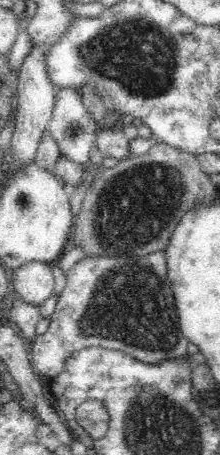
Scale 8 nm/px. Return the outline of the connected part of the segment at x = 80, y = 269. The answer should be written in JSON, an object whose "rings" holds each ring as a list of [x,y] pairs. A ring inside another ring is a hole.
{"rings":[[[166,251],[151,252],[151,255],[138,255],[138,256],[85,256],[80,259],[79,262],[75,263],[66,272],[65,289],[62,290],[60,296],[58,296],[58,303],[55,308],[55,312],[50,317],[51,324],[49,329],[38,335],[31,340],[33,347],[31,347],[31,363],[33,363],[33,372],[37,375],[45,375],[46,377],[54,378],[60,375],[66,367],[66,362],[75,353],[86,349],[87,347],[101,347],[113,351],[122,352],[124,355],[130,356],[139,362],[145,364],[158,365],[160,362],[182,362],[183,359],[187,359],[187,349],[189,342],[187,338],[183,336],[181,329],[179,329],[179,319],[177,314],[177,308],[173,297],[173,290],[171,290],[171,282],[169,276],[167,276],[167,264],[166,264]]]}

